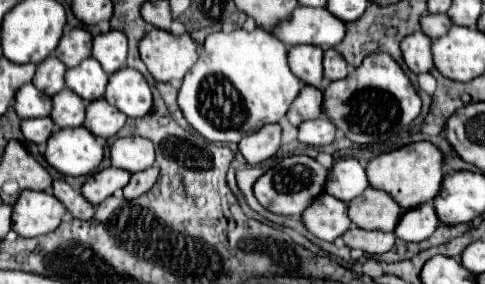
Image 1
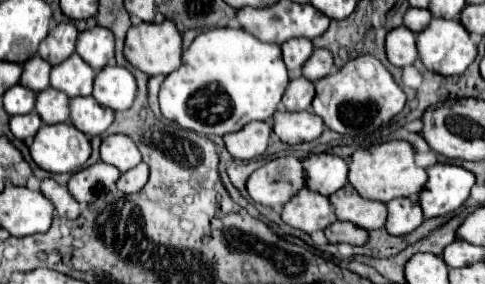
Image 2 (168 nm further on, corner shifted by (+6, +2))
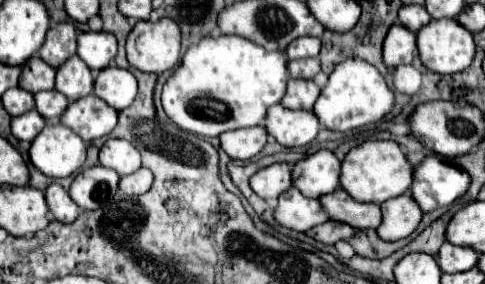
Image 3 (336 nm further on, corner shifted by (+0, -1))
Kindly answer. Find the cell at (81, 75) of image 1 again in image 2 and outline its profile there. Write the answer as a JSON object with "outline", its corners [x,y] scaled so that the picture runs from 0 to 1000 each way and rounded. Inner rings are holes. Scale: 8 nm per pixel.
{"outline":[[[148,190],[140,211],[107,239],[103,303],[132,324],[140,345],[186,338],[194,275],[198,254],[161,190]]]}

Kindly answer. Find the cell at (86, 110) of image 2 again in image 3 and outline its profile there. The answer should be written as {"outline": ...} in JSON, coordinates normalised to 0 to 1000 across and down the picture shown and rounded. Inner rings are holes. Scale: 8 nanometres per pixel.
{"outline":[[[198,335],[148,356],[128,405],[128,440],[157,461],[177,504],[223,475],[239,447],[239,391]]]}

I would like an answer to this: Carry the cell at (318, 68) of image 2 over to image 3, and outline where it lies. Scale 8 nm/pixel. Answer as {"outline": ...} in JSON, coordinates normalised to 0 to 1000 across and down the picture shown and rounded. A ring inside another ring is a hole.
{"outline":[[[614,208],[614,215],[594,215],[594,257],[602,278],[643,278],[652,257],[660,257],[660,208]]]}

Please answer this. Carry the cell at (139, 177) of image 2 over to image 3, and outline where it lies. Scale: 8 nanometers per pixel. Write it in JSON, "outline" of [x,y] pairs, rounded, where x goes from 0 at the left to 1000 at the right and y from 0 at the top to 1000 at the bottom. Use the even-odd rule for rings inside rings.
{"outline":[[[289,588],[280,609],[247,630],[247,673],[260,687],[293,687],[313,658],[313,602]]]}

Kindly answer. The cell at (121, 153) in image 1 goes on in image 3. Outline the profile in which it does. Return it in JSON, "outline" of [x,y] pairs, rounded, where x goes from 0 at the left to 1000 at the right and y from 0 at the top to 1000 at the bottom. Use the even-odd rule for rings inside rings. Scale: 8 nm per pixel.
{"outline":[[[223,489],[206,525],[206,581],[243,602],[243,616],[264,616],[289,595],[289,539],[260,489]]]}

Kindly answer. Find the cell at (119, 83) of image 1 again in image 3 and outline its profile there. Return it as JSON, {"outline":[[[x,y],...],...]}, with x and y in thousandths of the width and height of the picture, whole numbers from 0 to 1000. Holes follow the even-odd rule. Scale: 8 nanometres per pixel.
{"outline":[[[219,236],[194,285],[194,327],[239,391],[252,391],[256,377],[272,370],[285,327],[285,292],[268,250],[247,236]]]}

